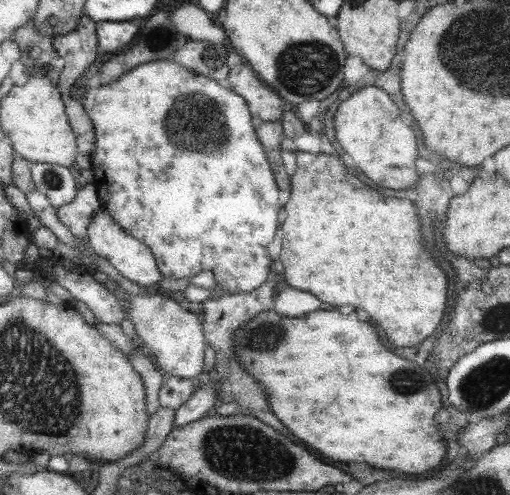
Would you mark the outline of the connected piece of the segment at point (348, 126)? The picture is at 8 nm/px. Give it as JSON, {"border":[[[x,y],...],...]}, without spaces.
{"border":[[[365,86],[359,92],[351,93],[335,109],[333,126],[341,150],[353,160],[359,175],[365,176],[368,182],[381,180],[385,168],[411,168],[413,160],[418,158],[414,130],[405,126],[399,109],[381,88]]]}

